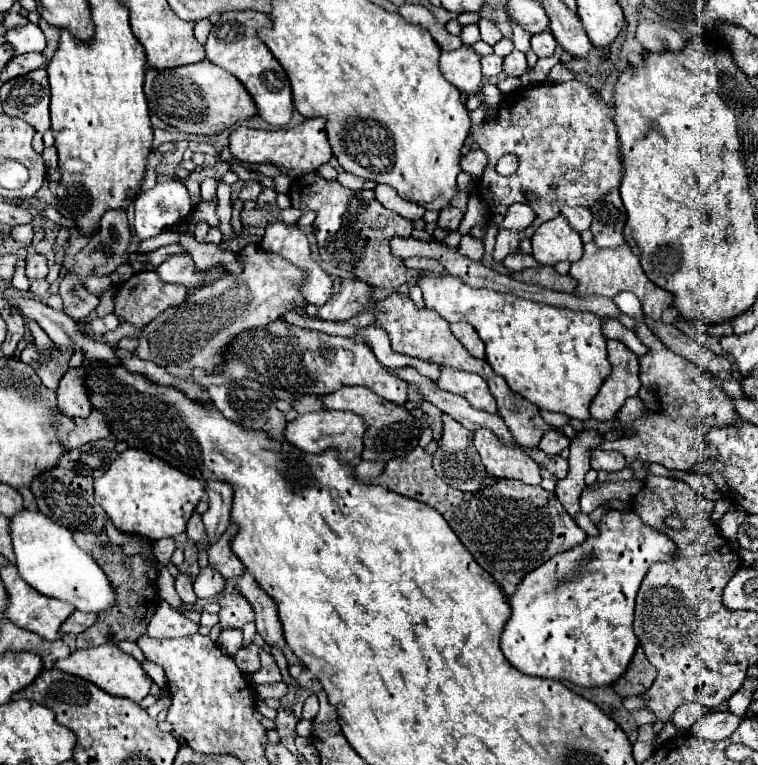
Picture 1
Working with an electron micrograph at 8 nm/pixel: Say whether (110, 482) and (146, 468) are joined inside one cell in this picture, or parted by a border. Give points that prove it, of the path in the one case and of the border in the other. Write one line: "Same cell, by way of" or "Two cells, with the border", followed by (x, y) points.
Same cell, by way of (139, 475)

